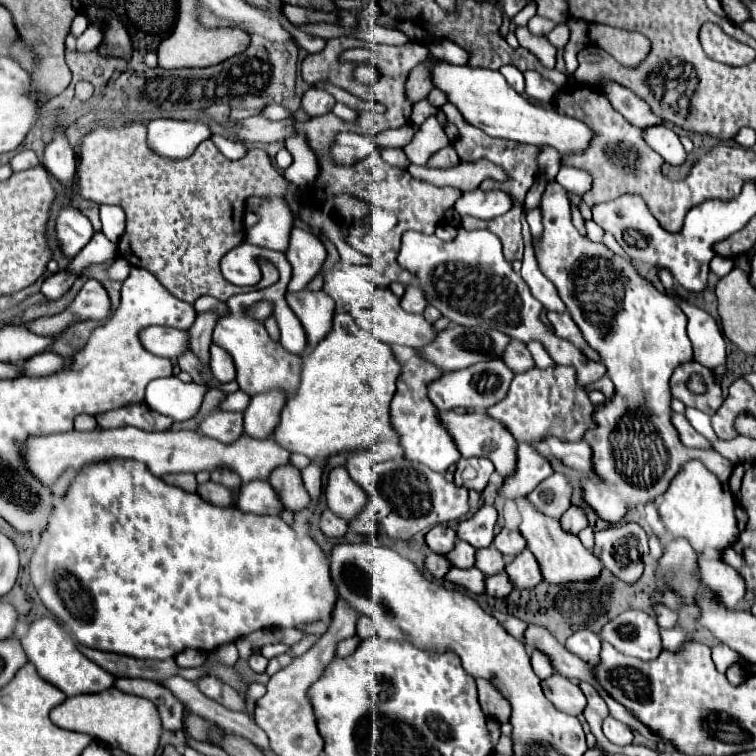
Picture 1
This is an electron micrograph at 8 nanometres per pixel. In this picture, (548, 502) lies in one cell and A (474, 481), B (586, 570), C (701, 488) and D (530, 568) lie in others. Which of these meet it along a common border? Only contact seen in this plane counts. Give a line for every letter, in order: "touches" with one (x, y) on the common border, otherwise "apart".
A: apart
B: touches (539, 510)
C: apart
D: apart

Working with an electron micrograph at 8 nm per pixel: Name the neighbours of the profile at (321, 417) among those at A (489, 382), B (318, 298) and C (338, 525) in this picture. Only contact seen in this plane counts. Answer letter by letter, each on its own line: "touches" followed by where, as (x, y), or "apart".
A: apart
B: touches (326, 335)
C: apart

